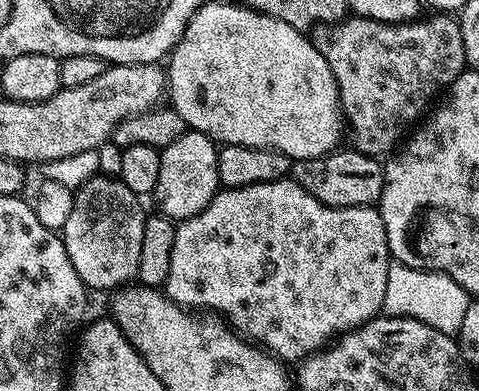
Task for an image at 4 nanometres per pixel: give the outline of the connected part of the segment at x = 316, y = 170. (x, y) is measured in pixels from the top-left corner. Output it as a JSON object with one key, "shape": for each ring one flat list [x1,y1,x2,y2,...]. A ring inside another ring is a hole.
{"shape":[[342,147,333,153,325,153,323,157,294,161,292,180,300,187,304,187,304,191,308,191,312,199,337,209,373,206,384,187,383,168,383,162,379,158,359,153,353,147]]}

